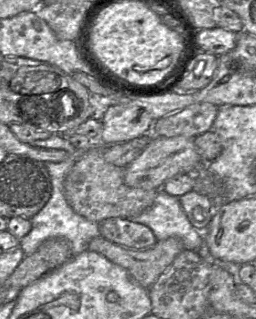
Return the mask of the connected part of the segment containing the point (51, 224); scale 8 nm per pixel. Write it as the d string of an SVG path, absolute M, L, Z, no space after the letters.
M68 158L63 162L44 162L51 178L52 194L46 205L30 219L31 231L19 241L19 248L25 255L34 253L48 239L62 238L68 242L73 257L88 250L90 241L100 236L98 223L75 213L64 196L64 180L77 160Z

